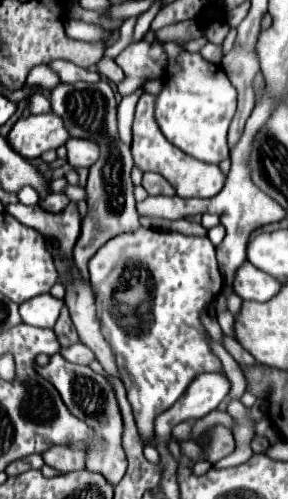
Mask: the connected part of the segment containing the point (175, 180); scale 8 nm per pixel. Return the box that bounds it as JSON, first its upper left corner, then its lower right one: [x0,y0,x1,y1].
[132,94,226,198]

